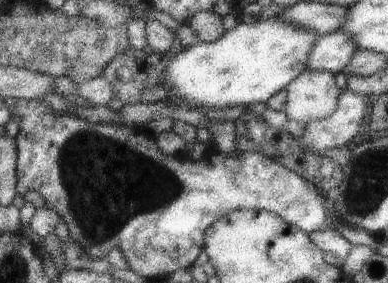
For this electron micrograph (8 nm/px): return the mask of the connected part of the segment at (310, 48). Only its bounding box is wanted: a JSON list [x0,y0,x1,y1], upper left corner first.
[162,17,359,112]

